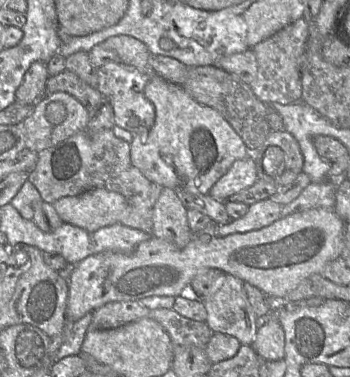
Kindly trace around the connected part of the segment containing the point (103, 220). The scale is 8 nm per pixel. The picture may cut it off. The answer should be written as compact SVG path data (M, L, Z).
M93 189L77 196L58 199L53 207L62 223L94 232L120 223L127 216L127 201L117 192Z

